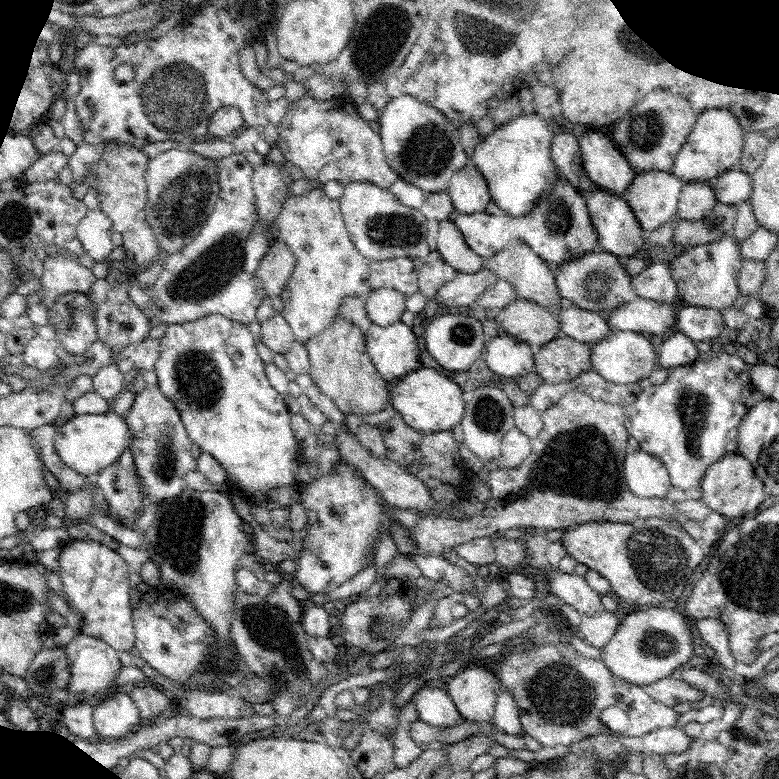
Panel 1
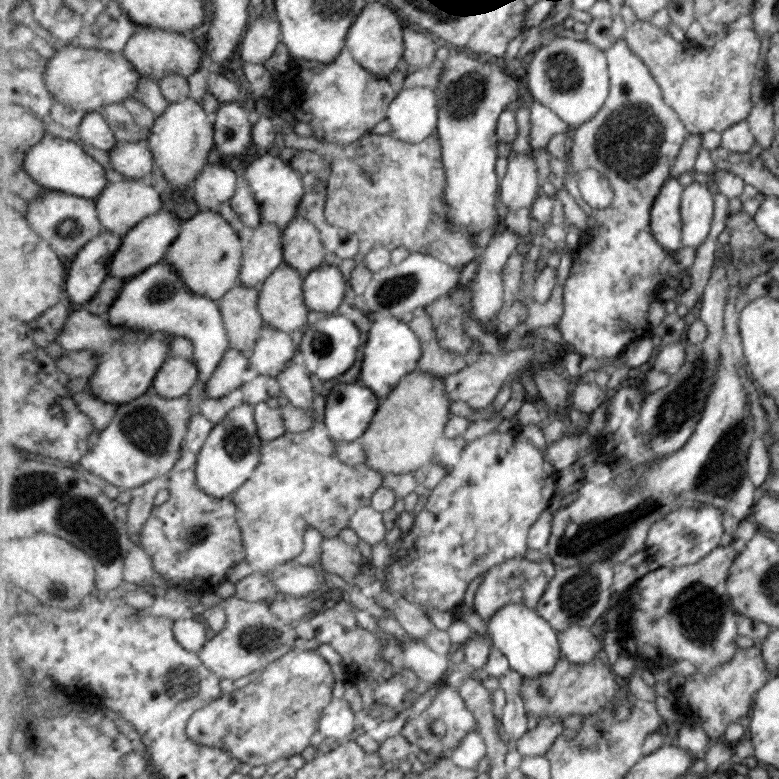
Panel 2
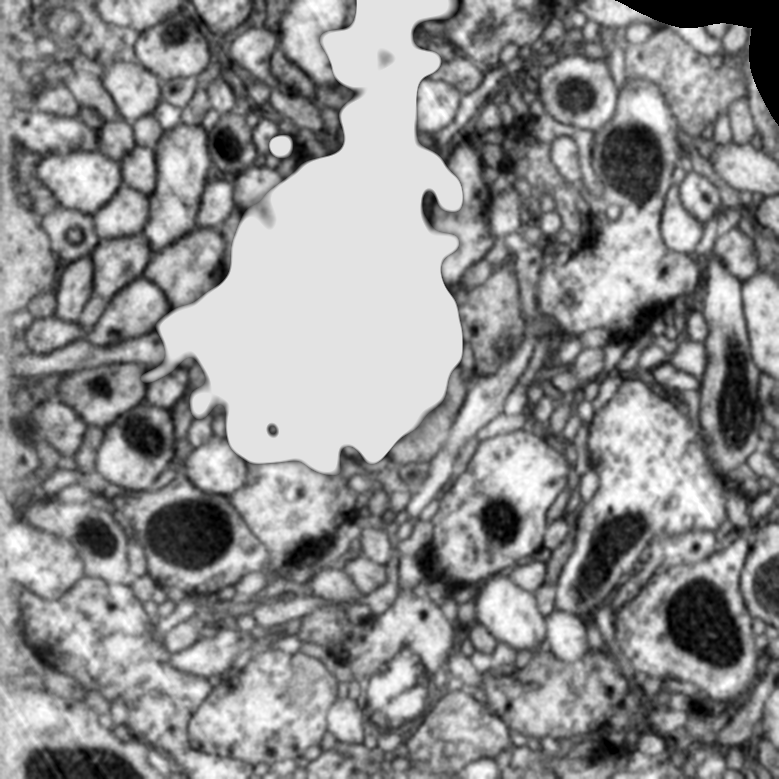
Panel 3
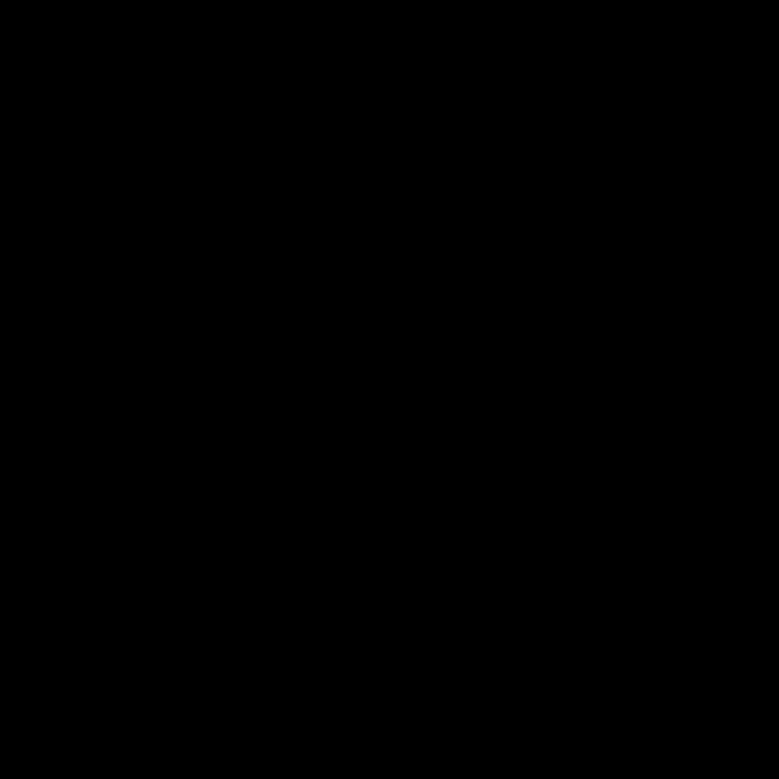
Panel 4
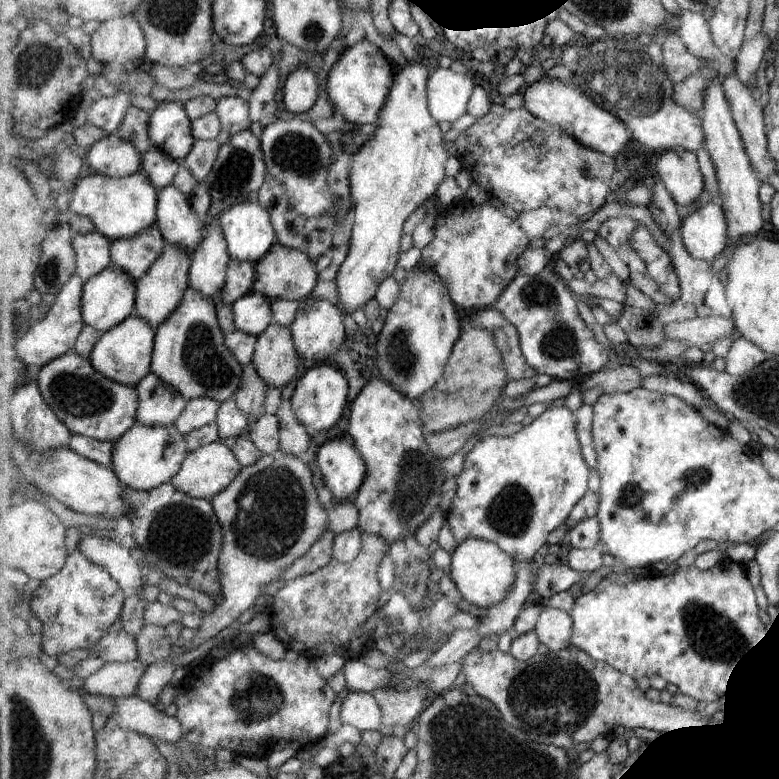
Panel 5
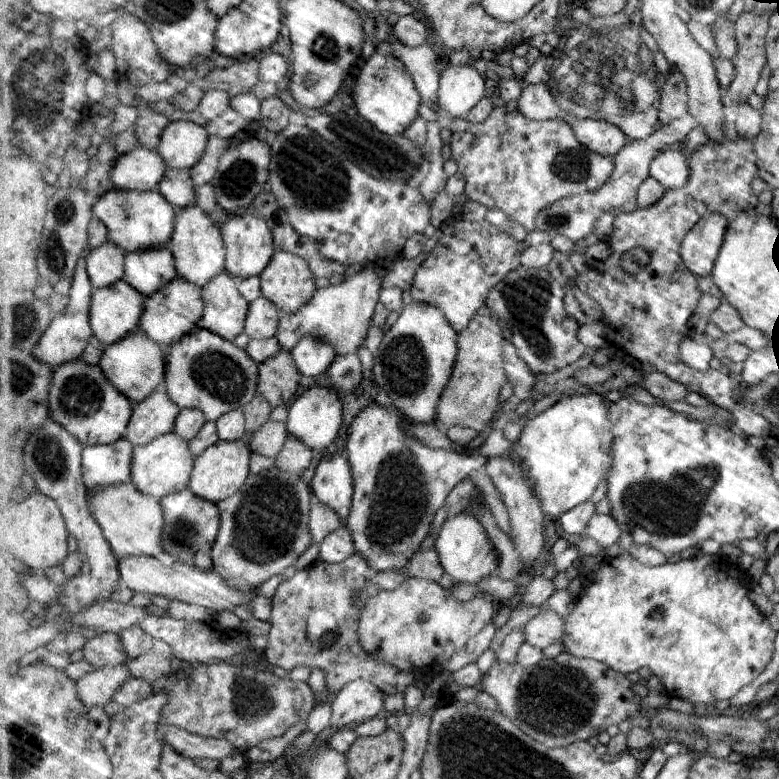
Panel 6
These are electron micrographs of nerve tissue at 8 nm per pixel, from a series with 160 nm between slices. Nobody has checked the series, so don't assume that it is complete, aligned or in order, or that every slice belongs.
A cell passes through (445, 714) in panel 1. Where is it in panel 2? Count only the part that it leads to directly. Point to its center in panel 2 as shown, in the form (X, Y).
(698, 209)

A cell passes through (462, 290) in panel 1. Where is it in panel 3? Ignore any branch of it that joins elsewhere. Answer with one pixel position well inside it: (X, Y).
(298, 494)

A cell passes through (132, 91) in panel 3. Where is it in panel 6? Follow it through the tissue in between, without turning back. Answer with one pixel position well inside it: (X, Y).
(182, 145)

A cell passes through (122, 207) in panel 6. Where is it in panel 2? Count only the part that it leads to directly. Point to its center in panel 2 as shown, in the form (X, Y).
(57, 164)

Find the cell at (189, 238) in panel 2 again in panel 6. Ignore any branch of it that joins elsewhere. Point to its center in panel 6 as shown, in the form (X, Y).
(208, 372)

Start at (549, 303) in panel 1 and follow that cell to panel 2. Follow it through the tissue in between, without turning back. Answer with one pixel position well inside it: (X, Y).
(240, 307)

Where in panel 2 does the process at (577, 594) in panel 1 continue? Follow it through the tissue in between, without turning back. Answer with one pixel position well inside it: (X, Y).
(520, 189)

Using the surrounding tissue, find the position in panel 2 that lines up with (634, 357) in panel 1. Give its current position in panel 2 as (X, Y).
(283, 167)

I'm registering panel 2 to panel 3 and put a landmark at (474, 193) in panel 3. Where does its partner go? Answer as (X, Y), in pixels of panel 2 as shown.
(474, 193)

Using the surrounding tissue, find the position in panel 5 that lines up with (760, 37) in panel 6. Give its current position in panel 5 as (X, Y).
(760, 37)

